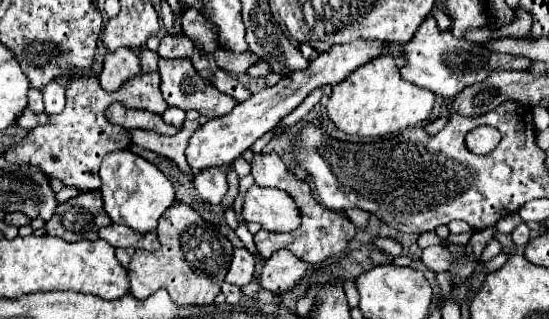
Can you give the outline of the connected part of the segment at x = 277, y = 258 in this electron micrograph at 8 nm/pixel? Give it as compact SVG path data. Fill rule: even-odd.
M277 250L265 262L265 268L261 272L261 284L269 292L283 294L291 290L309 272L311 272L311 264L299 260L289 250Z

